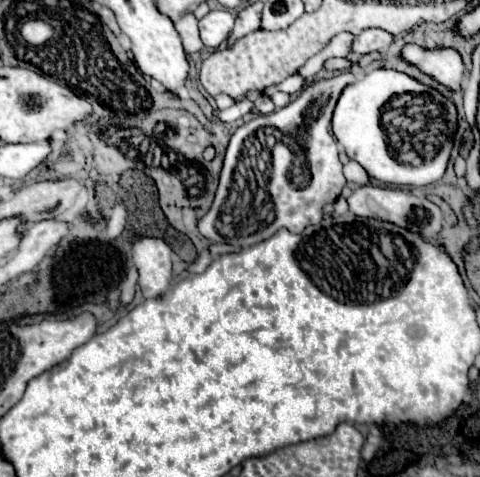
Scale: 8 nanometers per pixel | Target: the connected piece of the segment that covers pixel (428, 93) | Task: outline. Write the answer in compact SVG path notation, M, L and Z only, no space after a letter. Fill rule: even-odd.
M374 69L362 79L346 85L346 89L340 93L332 115L332 131L338 143L346 149L346 155L358 161L370 173L370 177L392 185L424 187L440 181L446 173L454 139L450 131L458 129L456 117L456 105L434 87L426 87L424 83L396 69ZM378 113L382 113L382 121L378 121ZM382 127L388 133L388 147L400 141L402 151L416 151L422 159L404 159L400 153L392 155L390 149L386 149L386 133L382 133Z

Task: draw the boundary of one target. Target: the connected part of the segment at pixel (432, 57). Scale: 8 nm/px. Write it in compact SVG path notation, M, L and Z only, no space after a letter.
M408 43L402 47L404 61L414 63L424 73L432 75L440 83L448 85L450 89L458 89L464 77L464 65L460 55L454 49L436 49L426 51L414 43Z

